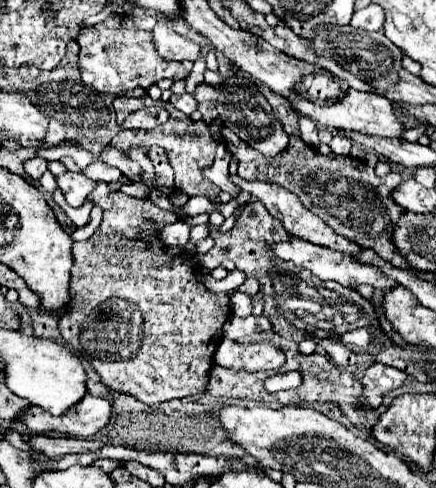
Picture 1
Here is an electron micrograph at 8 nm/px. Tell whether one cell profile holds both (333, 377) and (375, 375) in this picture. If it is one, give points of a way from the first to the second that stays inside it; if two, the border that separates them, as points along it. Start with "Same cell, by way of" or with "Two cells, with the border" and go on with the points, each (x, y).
Two cells, with the border (359, 378), (361, 380), (363, 390), (361, 390), (361, 397), (357, 400), (357, 408), (363, 410), (375, 410)

